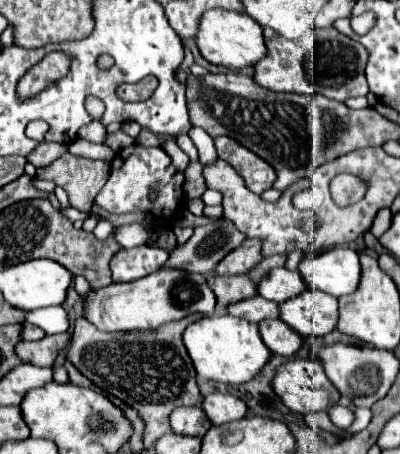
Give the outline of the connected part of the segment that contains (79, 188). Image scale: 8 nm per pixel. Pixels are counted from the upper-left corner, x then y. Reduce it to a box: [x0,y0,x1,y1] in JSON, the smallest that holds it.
[36,152,108,212]

